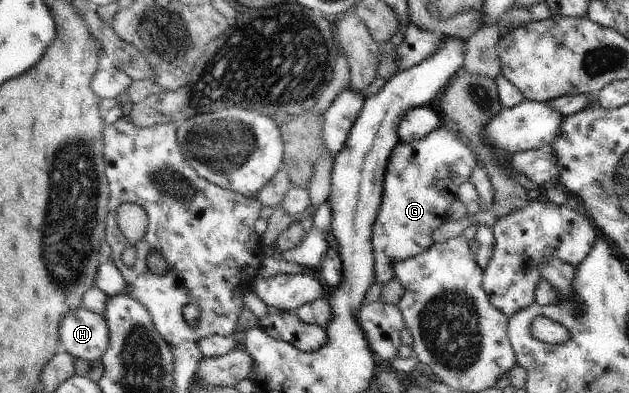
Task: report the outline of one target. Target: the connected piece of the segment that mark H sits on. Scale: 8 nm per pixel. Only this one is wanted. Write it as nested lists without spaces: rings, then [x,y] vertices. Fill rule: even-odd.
[[[82,305],[69,311],[59,325],[59,343],[75,359],[94,362],[107,351],[110,335],[104,314]]]

